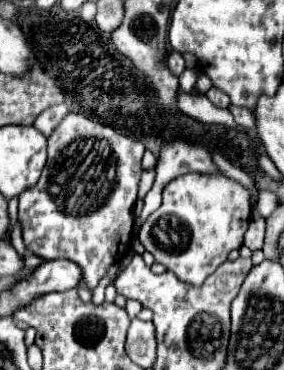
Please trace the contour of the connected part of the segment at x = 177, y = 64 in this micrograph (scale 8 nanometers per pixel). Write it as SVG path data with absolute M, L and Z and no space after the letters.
M173 52L173 54L169 56L167 66L169 66L169 70L171 70L175 76L181 76L181 72L185 70L185 62L183 62L181 54L177 54L177 52Z

